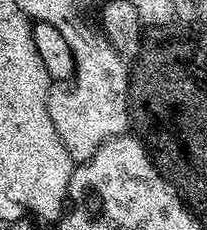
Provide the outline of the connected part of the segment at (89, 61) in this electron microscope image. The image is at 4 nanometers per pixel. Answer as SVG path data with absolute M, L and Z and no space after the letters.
M87 36L87 42L79 44L75 50L76 68L73 74L75 88L69 94L48 98L48 115L55 126L63 146L76 163L89 160L102 146L105 136L123 128L125 112L123 112L123 90L125 90L125 72L117 56L109 48L101 48L101 38Z

